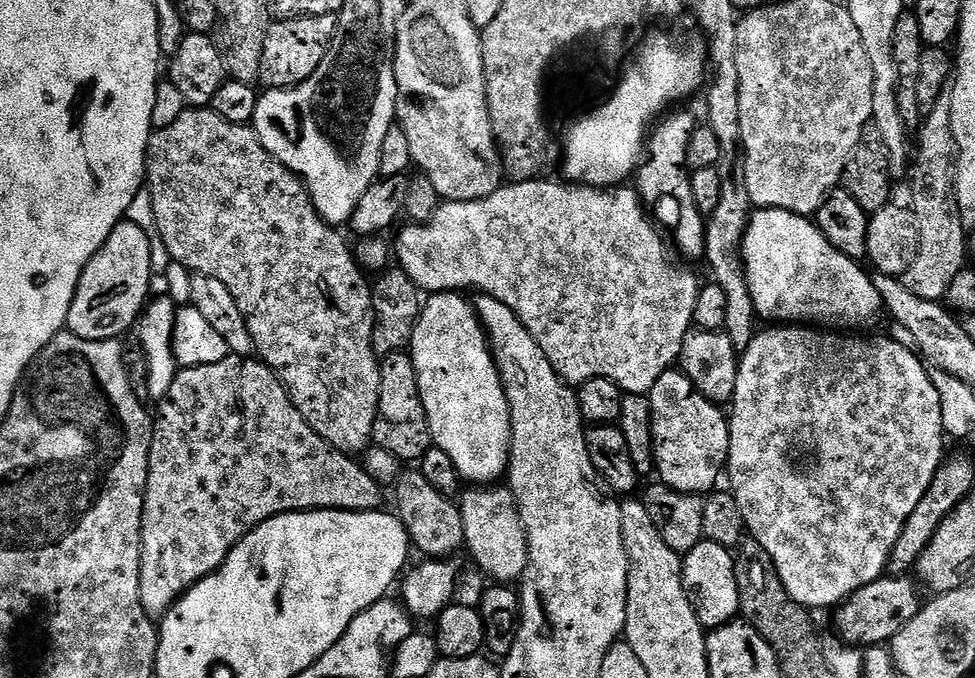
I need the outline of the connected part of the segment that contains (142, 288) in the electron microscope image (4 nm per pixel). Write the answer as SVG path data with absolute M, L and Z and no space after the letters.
M121 222L106 238L106 242L90 258L86 270L76 287L74 302L70 306L67 331L83 340L114 340L123 332L133 331L150 297L150 242L148 235L138 226Z

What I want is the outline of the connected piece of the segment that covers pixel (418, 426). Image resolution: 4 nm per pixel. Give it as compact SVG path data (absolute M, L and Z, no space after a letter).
M407 351L391 352L380 360L380 393L372 438L375 447L390 450L390 454L397 456L401 462L419 462L422 454L434 446L426 410L422 406L418 374Z

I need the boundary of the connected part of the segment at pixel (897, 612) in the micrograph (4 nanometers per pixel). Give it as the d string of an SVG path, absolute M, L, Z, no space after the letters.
M879 576L835 609L836 632L840 635L837 637L849 646L861 649L872 648L875 644L887 645L896 637L898 630L902 630L902 626L920 612L922 599L919 591L917 581L908 576Z

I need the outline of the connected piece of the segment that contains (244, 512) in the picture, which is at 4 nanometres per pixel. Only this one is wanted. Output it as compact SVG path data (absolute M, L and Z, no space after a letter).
M228 355L222 358L222 362L210 362L210 366L194 366L193 368L180 368L176 373L174 382L170 386L170 390L164 395L163 400L159 401L157 412L154 412L154 423L152 425L152 445L150 446L150 458L148 459L148 481L146 482L146 490L144 491L144 513L142 514L142 558L140 559L140 601L146 610L146 614L153 618L163 618L176 604L176 601L184 595L188 589L193 588L199 580L204 580L211 572L217 572L224 564L224 559L230 554L230 550L236 543L246 534L254 531L259 524L266 522L270 518L280 516L283 512L319 512L321 510L339 510L342 512L375 512L381 507L380 496L382 489L378 486L378 482L374 482L374 478L370 478L370 474L364 469L363 463L356 464L351 455L339 452L337 448L331 448L325 440L321 438L311 426L306 422L306 418L302 418L302 414L294 406L294 402L288 397L288 392L284 389L284 384L272 372L272 369L259 358L249 358L247 356Z

